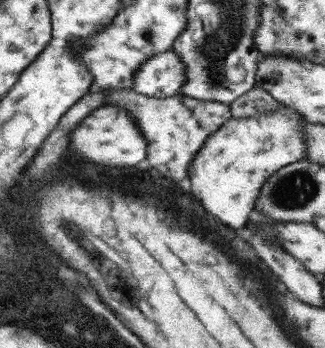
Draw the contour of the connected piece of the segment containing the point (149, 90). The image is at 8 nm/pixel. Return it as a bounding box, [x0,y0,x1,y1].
[131,50,185,97]

